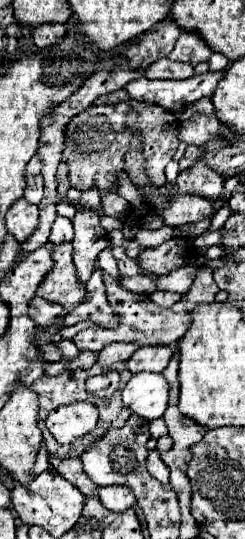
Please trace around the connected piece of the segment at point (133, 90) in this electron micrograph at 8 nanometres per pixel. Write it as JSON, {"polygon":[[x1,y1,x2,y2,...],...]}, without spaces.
{"polygon":[[225,70,195,74,187,80,137,78,137,80,131,80,131,84,127,84,125,90,129,92,129,98,157,104,171,112,179,112,183,106,193,104,195,100,201,100,203,96,211,96,221,76,225,76]]}

